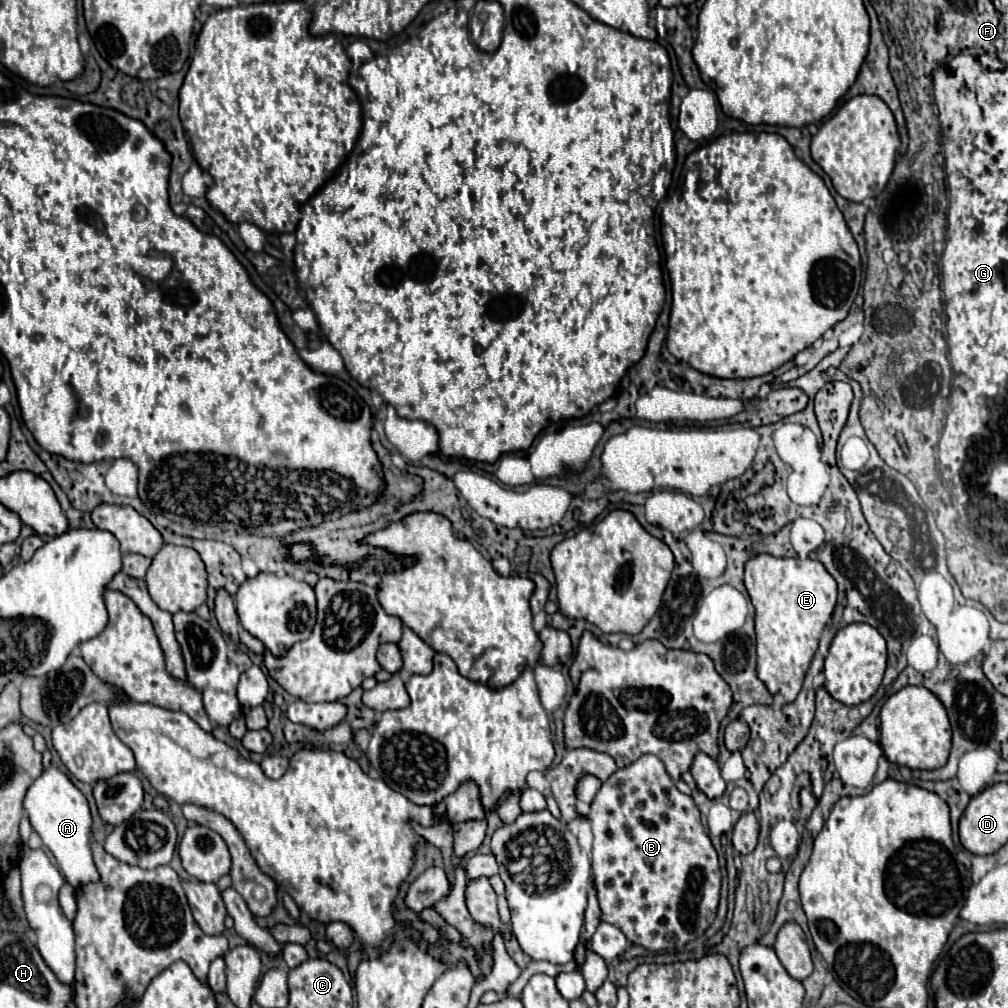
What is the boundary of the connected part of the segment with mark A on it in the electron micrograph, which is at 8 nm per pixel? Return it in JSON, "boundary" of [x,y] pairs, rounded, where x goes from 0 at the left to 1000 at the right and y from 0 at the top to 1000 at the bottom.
{"boundary":[[[53,759],[47,761],[27,783],[23,801],[31,814],[31,820],[43,832],[43,838],[53,846],[59,856],[59,864],[64,868],[66,876],[72,880],[82,878],[84,874],[96,874],[98,866],[90,850],[88,830],[90,830],[90,807],[84,789],[68,775],[64,767],[55,763]]]}

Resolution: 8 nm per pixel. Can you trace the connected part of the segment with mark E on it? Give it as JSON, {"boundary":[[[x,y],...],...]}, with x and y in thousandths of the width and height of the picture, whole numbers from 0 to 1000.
{"boundary":[[[755,549],[739,559],[739,584],[749,602],[751,672],[765,689],[777,689],[787,697],[797,672],[811,646],[813,632],[824,614],[830,596],[830,578],[811,555],[771,555]]]}

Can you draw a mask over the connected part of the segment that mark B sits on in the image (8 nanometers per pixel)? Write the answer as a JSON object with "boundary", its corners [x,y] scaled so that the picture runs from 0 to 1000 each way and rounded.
{"boundary":[[[652,749],[634,751],[628,759],[612,763],[588,793],[584,816],[590,828],[586,854],[598,914],[612,918],[626,936],[646,943],[678,939],[699,926],[713,898],[715,864],[711,846],[695,818],[688,793],[674,787]]]}

